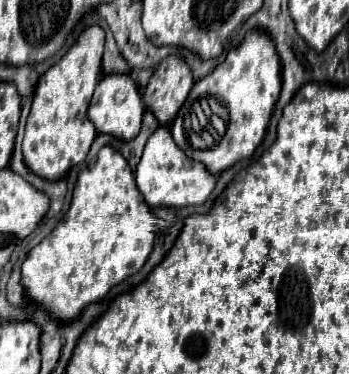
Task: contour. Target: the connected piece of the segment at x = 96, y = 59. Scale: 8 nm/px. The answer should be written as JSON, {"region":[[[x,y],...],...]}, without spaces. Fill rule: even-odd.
{"region":[[[99,26],[87,28],[71,50],[53,64],[37,84],[23,138],[23,158],[27,168],[45,180],[59,180],[65,176],[71,168],[71,160],[83,162],[91,142],[95,140],[97,130],[87,118],[87,106],[101,78],[103,44],[103,30]]]}

